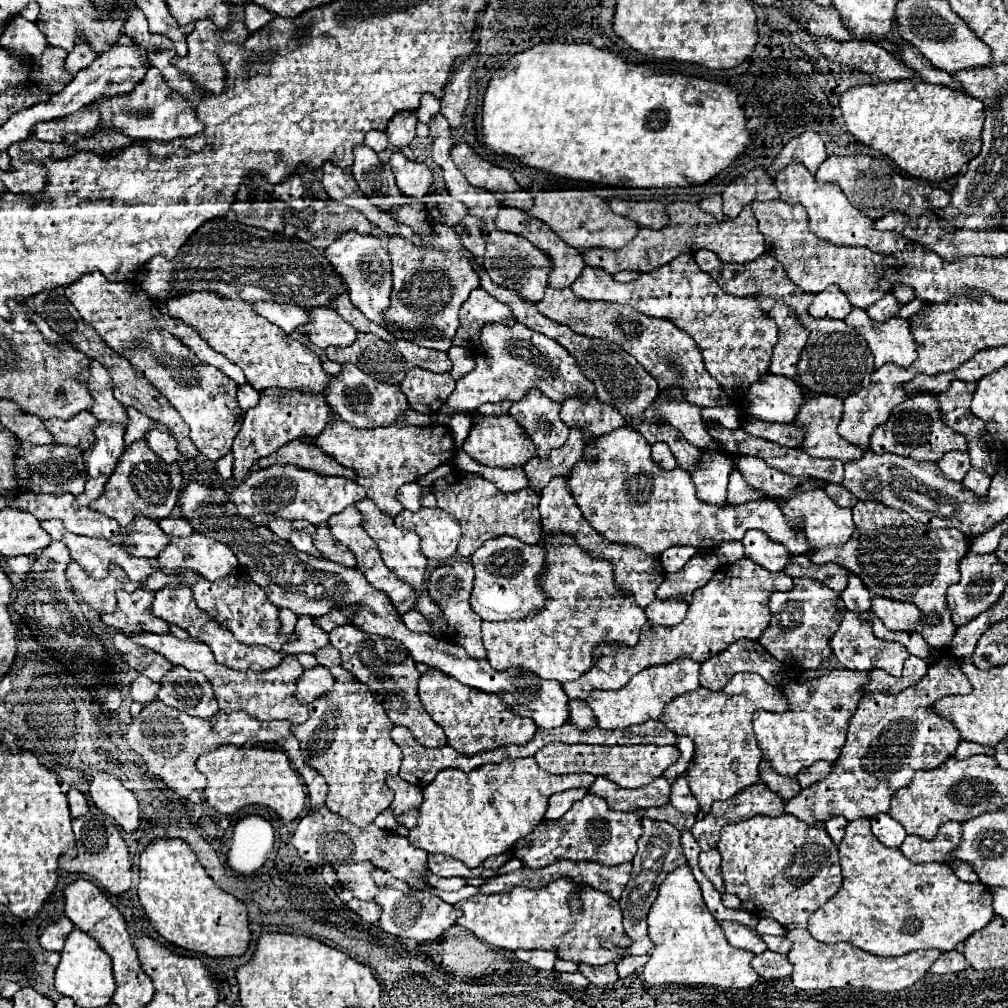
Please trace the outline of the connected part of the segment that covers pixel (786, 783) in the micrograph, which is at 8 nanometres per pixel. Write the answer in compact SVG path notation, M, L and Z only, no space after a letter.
M761 759L759 775L769 785L769 789L773 789L783 799L793 797L801 789L801 785L797 783L795 777L777 777L777 773L773 773L773 769L769 769L769 765L765 765L765 759Z

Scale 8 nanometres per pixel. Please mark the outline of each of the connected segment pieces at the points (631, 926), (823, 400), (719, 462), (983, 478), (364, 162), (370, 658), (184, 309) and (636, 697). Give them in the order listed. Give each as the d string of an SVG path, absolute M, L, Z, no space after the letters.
M643 817L641 825L643 825L643 835L639 837L639 849L633 859L631 879L629 879L629 885L625 885L625 891L619 899L619 905L623 911L625 933L633 939L633 945L629 947L629 953L632 955L647 954L648 950L654 947L647 935L647 913L649 913L653 901L657 899L659 885L665 881L667 873L671 873L673 869L677 869L679 865L683 865L687 861L683 855L683 849L681 849L679 829L675 829L673 825L663 823L663 821L653 821L649 817Z
M815 395L801 405L795 425L805 431L805 441L803 441L801 449L805 449L807 455L825 457L825 459L841 459L843 463L861 459L865 455L865 451L861 451L857 445L845 441L837 433L837 425L841 421L841 411L843 411L843 401L839 397L831 397L831 395Z
M709 449L701 451L701 463L691 469L691 481L697 489L697 497L705 503L725 505L729 483L729 457Z
M971 469L965 479L963 479L963 485L973 491L977 497L985 497L985 493L989 491L989 485L991 485L991 477L987 473L981 473L977 469Z
M357 145L353 149L353 155L355 155L355 163L351 167L353 179L357 181L359 189L367 197L395 195L395 197L401 197L401 201L409 201L397 189L397 183L395 183L395 177L393 177L393 171L389 169L389 165L387 165L387 169L381 169L383 165L381 165L377 153L371 147Z
M341 625L341 627L333 629L329 633L329 641L333 647L339 649L343 667L347 671L351 671L361 683L365 683L371 689L375 701L383 705L383 709L387 711L389 719L395 725L403 725L403 727L411 729L413 737L423 747L443 747L445 745L443 729L433 719L429 719L429 713L425 713L425 709L417 697L419 671L415 667L415 661L409 657L407 649L401 643L397 643L393 639L363 633L363 631L355 629L353 625Z
M187 293L177 299L167 301L169 315L181 319L185 325L197 329L201 337L229 361L241 367L249 385L263 391L269 387L283 387L295 391L315 391L323 393L331 375L323 371L321 359L313 355L303 343L293 341L285 331L281 331L271 321L263 319L245 301L221 299L215 293Z
M677 659L669 665L649 667L631 677L631 681L619 691L593 691L587 697L595 721L601 729L629 727L635 723L645 723L649 719L659 719L661 709L681 693L695 691L699 687L699 663L693 659Z

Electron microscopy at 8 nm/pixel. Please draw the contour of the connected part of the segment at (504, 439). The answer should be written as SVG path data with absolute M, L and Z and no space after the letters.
M501 415L501 417L483 417L481 421L471 425L469 437L463 443L463 451L473 457L475 461L479 461L481 465L489 465L489 467L517 467L517 465L525 465L525 461L529 461L535 453L535 445L533 441L523 433L521 425L517 425L517 421L513 421L511 415Z

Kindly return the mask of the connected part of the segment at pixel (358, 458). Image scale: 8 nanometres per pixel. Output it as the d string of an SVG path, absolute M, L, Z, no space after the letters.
M331 419L317 437L317 445L341 465L355 469L355 481L365 487L367 497L389 517L403 511L401 503L395 499L395 493L403 483L415 481L427 471L451 461L455 455L453 435L445 425L413 427L395 423L379 429L357 429L341 419Z

